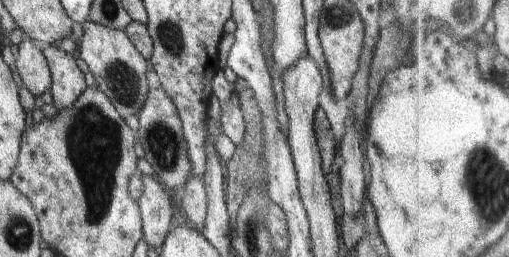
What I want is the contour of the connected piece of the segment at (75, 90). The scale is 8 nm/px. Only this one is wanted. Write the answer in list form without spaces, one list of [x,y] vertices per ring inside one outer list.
[[[46,42],[39,45],[50,69],[53,104],[59,111],[68,110],[86,90],[85,74],[80,71],[76,60],[70,54]]]

